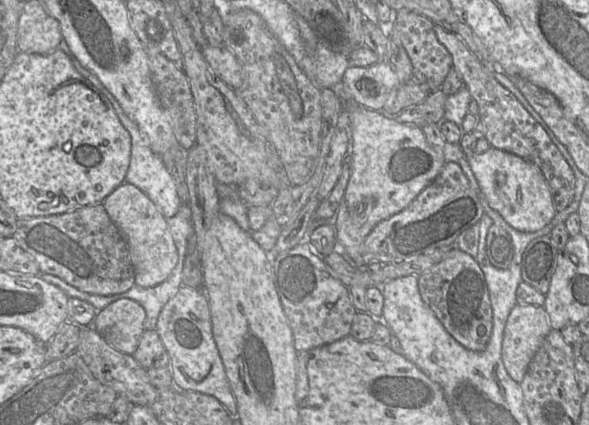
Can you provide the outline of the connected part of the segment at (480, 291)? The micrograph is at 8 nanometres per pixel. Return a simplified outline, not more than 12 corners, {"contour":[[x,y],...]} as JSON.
{"contour":[[453,246],[418,277],[424,303],[460,345],[486,349],[484,274]]}

